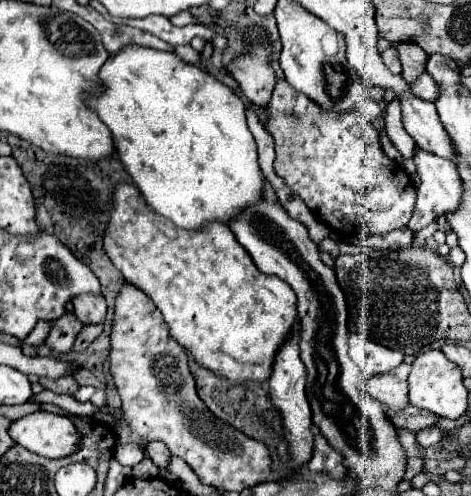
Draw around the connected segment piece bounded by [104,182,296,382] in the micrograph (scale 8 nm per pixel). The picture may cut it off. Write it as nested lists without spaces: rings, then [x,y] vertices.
[[[118,182],[114,186],[104,232],[104,250],[112,264],[130,284],[142,288],[152,298],[172,338],[180,342],[200,366],[232,382],[266,380],[270,376],[274,352],[296,320],[296,294],[280,278],[262,274],[226,224],[210,222],[206,230],[182,230],[159,216],[148,210],[146,200],[134,184]]]

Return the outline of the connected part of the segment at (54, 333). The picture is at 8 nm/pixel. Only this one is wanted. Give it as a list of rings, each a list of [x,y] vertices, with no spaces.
[[[66,312],[62,318],[54,320],[50,334],[46,336],[46,346],[56,352],[70,352],[78,332],[82,330],[82,322],[78,322],[74,312]]]

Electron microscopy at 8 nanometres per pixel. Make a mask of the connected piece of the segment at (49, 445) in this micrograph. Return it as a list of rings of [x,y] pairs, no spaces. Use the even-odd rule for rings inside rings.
[[[42,410],[14,420],[8,434],[16,444],[46,458],[70,456],[78,450],[80,442],[76,426],[70,418]]]

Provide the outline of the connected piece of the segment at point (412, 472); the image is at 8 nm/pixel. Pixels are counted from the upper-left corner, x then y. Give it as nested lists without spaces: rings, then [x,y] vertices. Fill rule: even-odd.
[[[408,458],[408,464],[406,464],[406,472],[404,472],[404,478],[402,480],[412,480],[418,472],[424,470],[424,462],[422,458]]]

